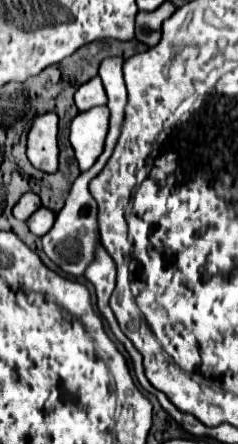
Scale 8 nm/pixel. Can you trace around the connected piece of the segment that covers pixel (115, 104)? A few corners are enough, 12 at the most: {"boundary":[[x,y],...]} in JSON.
{"boundary":[[105,58],[99,76],[111,110],[109,132],[119,132],[127,90],[123,58]]}

